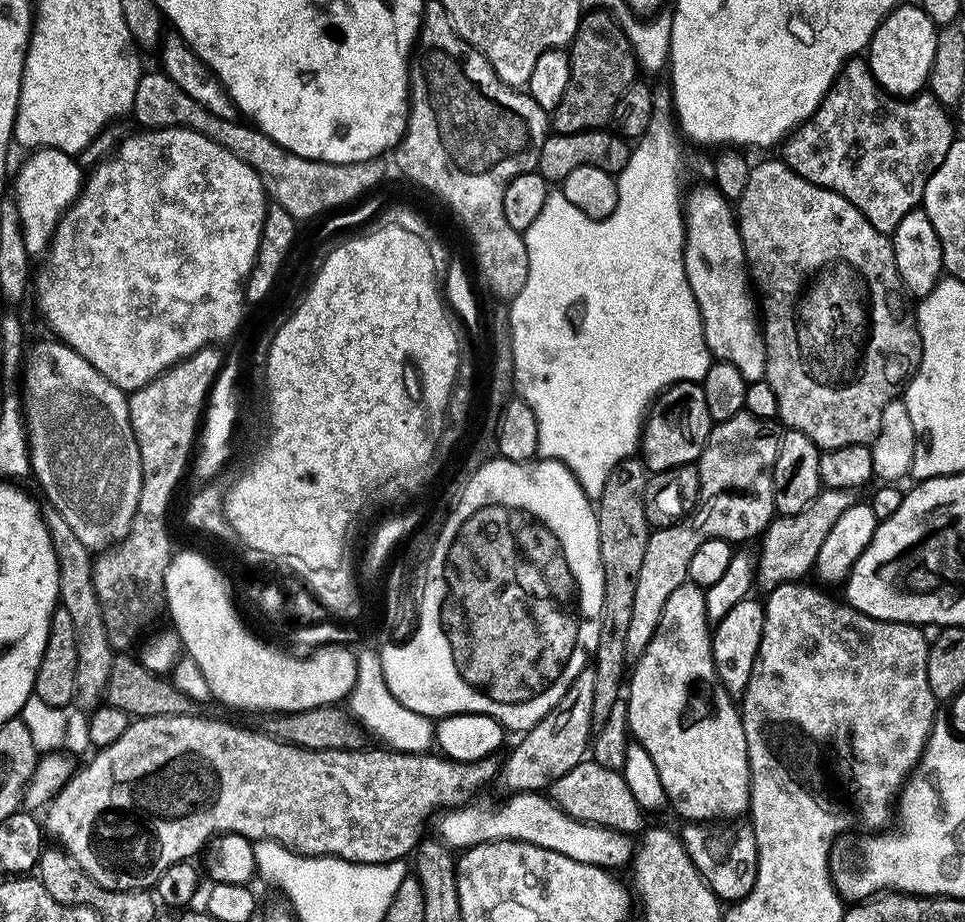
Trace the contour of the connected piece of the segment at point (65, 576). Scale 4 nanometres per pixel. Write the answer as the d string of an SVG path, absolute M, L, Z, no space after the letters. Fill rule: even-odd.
M47 507L44 520L54 542L55 554L59 560L60 601L69 611L74 621L75 638L78 639L78 678L76 679L75 707L86 714L92 714L105 701L110 673L116 657L115 649L106 634L105 618L102 616L101 603L98 602L97 590L93 580L94 556L84 542L79 541L74 530L67 525L66 518L56 508Z

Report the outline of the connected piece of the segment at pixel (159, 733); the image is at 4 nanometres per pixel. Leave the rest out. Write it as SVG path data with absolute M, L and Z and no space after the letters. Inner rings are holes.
M193 714L190 716L155 716L154 718L136 718L131 721L129 728L126 730L126 734L122 738L118 739L118 742L114 742L109 748L99 749L95 753L97 755L85 766L82 767L75 773L72 780L59 793L57 793L54 800L48 804L46 808L46 814L48 814L48 824L46 820L46 832L49 837L52 836L57 845L63 851L68 853L69 858L80 867L86 873L91 880L96 880L98 886L103 888L111 888L117 892L143 892L145 890L152 890L157 887L160 879L171 867L175 864L182 863L184 861L191 861L194 856L198 855L200 851L203 853L205 848L212 843L217 837L225 836L228 833L234 835L245 836L248 840L253 842L258 840L273 840L278 842L283 848L288 848L292 852L298 852L302 856L333 856L339 860L348 860L351 864L389 864L390 862L398 862L399 860L407 861L409 857L415 853L421 839L422 833L420 833L420 827L431 818L432 815L435 817L441 810L451 810L453 808L460 808L466 804L473 803L473 800L487 786L491 780L495 781L500 775L500 769L502 767L501 761L496 758L489 758L487 760L479 760L473 764L459 764L456 760L450 760L440 754L421 754L415 756L414 754L406 754L405 752L393 752L391 750L379 750L380 752L360 752L361 750L353 750L351 752L315 752L314 750L306 750L305 748L299 748L293 744L284 744L280 740L276 740L274 737L265 734L263 731L257 730L257 732L251 732L248 728L239 728L236 724L227 724L224 720L207 720L204 716L199 714ZM104 860L129 860L128 868L129 872L108 872L104 873Z

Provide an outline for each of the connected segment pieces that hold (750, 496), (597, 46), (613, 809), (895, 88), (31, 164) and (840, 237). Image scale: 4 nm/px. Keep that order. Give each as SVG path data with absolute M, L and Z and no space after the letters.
M741 414L732 418L730 421L724 421L721 424L716 424L710 434L710 442L706 446L706 450L702 454L699 462L700 470L700 503L695 512L691 513L687 518L675 524L673 528L662 528L653 531L650 542L646 546L646 559L642 562L642 574L638 578L638 594L634 594L634 619L630 622L630 638L626 638L626 646L628 647L629 657L639 658L643 656L644 651L650 646L650 642L654 638L654 634L660 629L662 622L662 614L666 610L666 602L670 602L670 594L674 594L674 590L678 590L678 586L689 583L688 567L691 560L694 559L694 553L698 550L698 546L702 546L702 542L710 542L711 540L725 540L733 546L744 546L747 540L759 541L764 533L768 531L773 520L777 519L776 511L776 491L774 490L774 470L778 462L778 454L780 453L780 437L779 431L775 432L772 429L773 425L766 420L759 420L747 414Z
M603 10L591 11L581 20L580 33L570 45L569 85L561 104L550 116L550 128L555 135L607 129L615 121L623 96L637 83L636 52L627 34L616 25L616 20L615 15Z
M593 760L584 761L565 778L552 784L548 794L568 816L586 824L614 829L631 836L643 833L648 824L646 814L636 802L623 773L604 768Z
M901 3L882 22L882 26L874 34L872 45L868 47L866 59L872 70L872 76L884 91L897 98L911 98L921 95L928 88L928 79L934 66L934 53L938 50L940 33L934 22L930 22L930 14L922 10L915 3Z
M41 148L33 151L32 156L20 168L16 180L14 176L14 199L18 214L22 218L22 230L26 238L26 250L29 257L43 257L52 247L52 239L63 216L69 212L80 197L86 179L85 169L81 168L79 159L62 150Z
M768 160L760 165L757 163L753 167L750 182L746 182L746 194L742 194L738 202L738 223L740 238L748 259L748 274L762 305L762 331L764 345L768 347L766 380L778 400L779 423L784 423L783 427L789 432L806 434L810 442L818 445L821 453L842 450L846 446L863 444L872 446L882 430L882 418L886 408L901 399L902 393L907 389L908 383L922 362L922 338L919 327L910 319L910 312L908 316L907 310L900 305L899 298L888 289L888 283L891 280L895 281L898 276L891 239L885 233L874 230L874 226L870 226L867 218L853 204L846 202L846 198L806 182L806 178L789 170L787 164L776 160Z

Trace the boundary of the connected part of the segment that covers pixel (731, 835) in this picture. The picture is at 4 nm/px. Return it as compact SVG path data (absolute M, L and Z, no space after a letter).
M692 822L682 832L684 848L690 854L700 877L712 887L712 893L725 905L740 903L754 890L758 878L760 855L756 833L751 827L744 826L731 832L728 826L709 826L704 822Z

